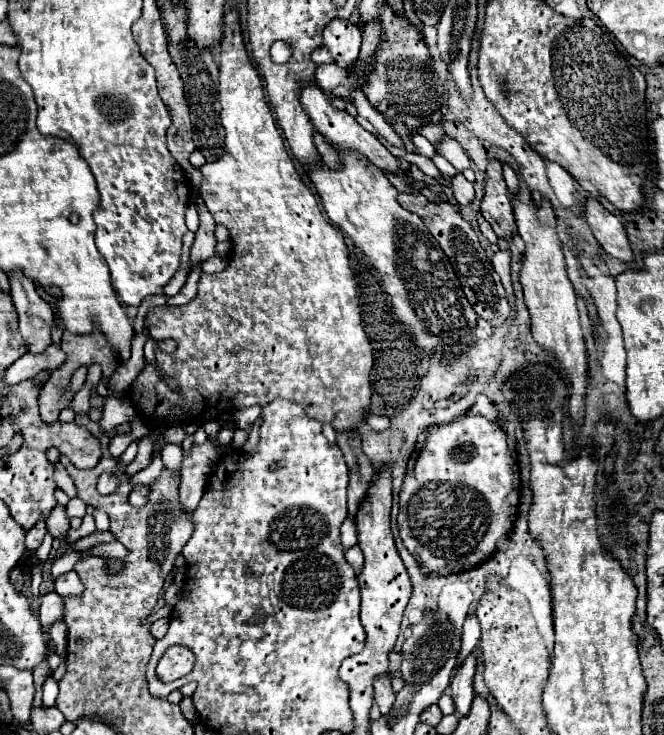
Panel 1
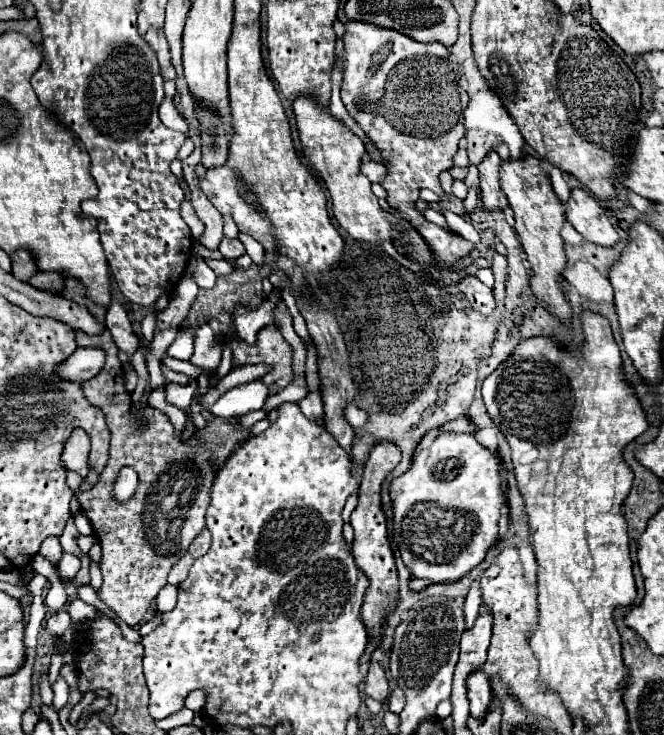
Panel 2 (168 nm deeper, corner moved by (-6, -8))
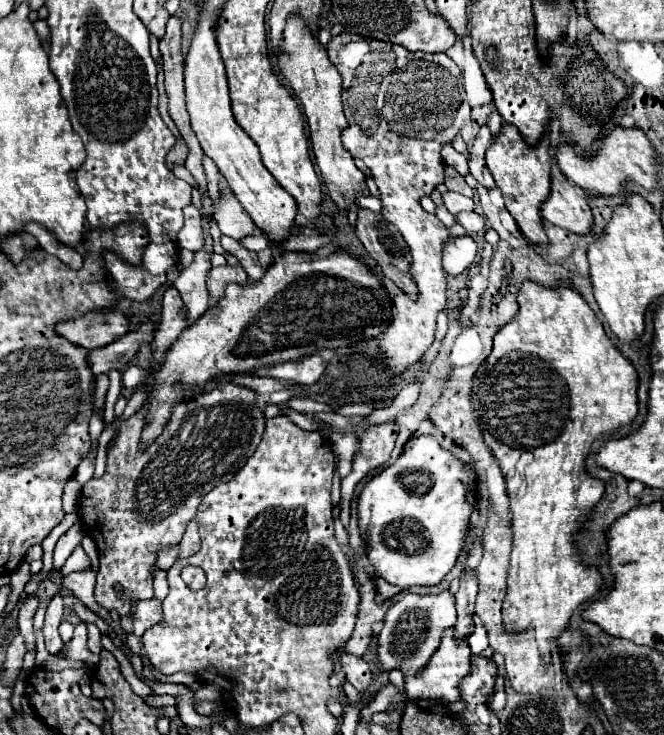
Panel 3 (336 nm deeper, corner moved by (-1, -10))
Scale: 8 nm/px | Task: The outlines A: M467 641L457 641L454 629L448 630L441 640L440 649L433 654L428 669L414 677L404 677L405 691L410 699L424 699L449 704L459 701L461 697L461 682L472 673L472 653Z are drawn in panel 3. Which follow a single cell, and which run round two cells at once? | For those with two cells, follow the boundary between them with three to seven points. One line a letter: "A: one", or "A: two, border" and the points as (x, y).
A: one

